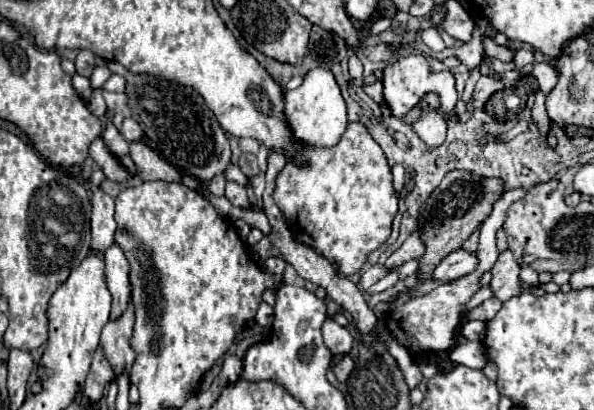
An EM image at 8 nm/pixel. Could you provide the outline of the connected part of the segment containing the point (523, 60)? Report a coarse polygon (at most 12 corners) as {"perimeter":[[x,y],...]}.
{"perimeter":[[517,45],[513,63],[517,71],[533,63],[533,49]]}

